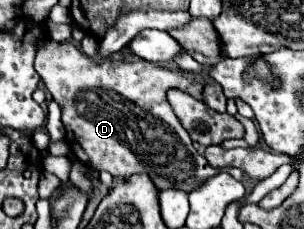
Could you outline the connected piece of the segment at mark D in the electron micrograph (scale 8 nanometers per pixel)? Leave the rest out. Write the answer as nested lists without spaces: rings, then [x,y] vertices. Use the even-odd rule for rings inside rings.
[[[42,39],[38,49],[36,49],[36,61],[34,67],[44,81],[46,89],[50,91],[52,99],[60,105],[62,109],[62,123],[66,133],[72,133],[72,149],[74,155],[84,163],[90,165],[96,171],[106,169],[112,173],[114,179],[128,179],[134,173],[148,173],[158,189],[168,189],[168,187],[178,187],[182,191],[192,191],[200,181],[206,181],[208,177],[220,173],[222,169],[214,169],[208,165],[204,155],[200,155],[192,147],[192,139],[188,131],[180,125],[178,117],[174,115],[166,93],[170,89],[180,89],[184,93],[192,93],[198,101],[204,101],[202,89],[204,81],[192,81],[186,77],[180,69],[174,67],[160,67],[148,61],[122,61],[106,57],[86,57],[76,45],[64,41],[46,41]]]

